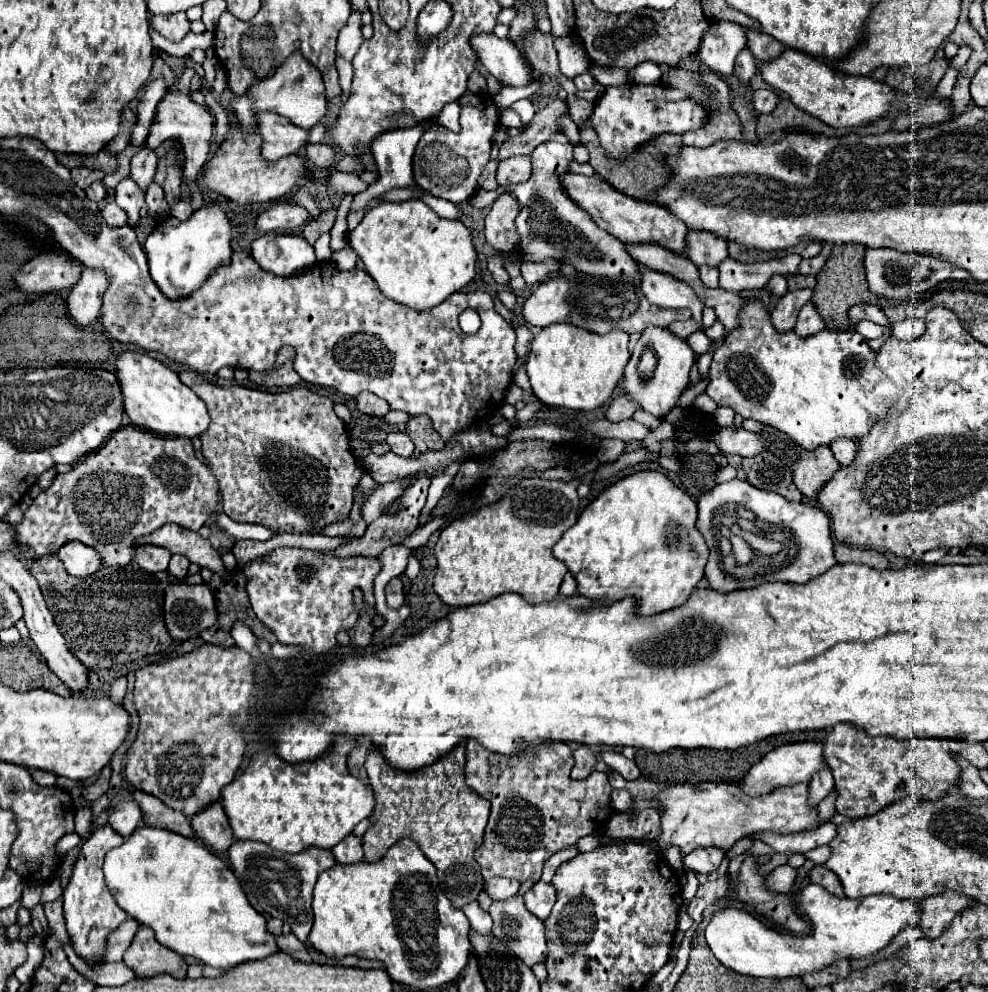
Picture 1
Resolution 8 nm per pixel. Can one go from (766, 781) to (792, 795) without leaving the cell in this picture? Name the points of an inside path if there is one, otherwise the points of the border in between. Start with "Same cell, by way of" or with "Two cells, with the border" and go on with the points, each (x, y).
Two cells, with the border (739, 783), (741, 790), (744, 792), (744, 795), (752, 796), (753, 798), (773, 793), (773, 790), (785, 786), (795, 786), (795, 784), (809, 783)

